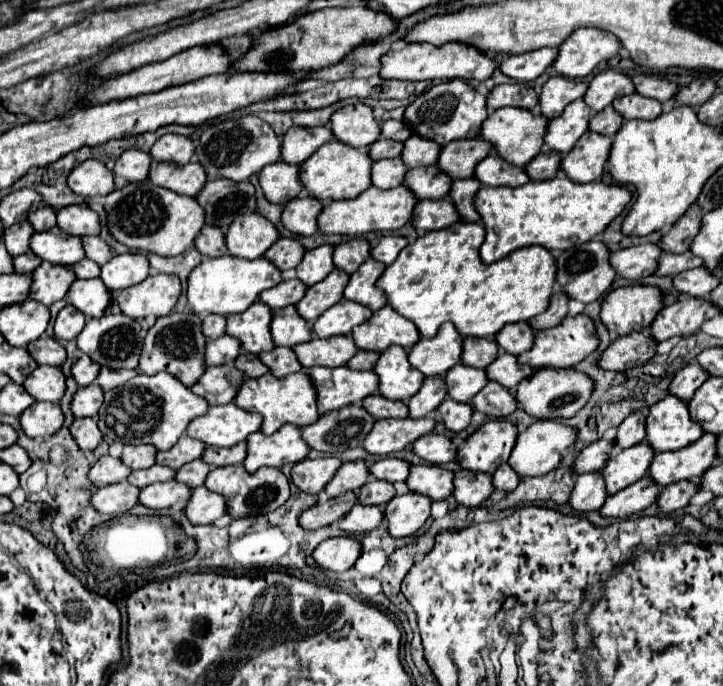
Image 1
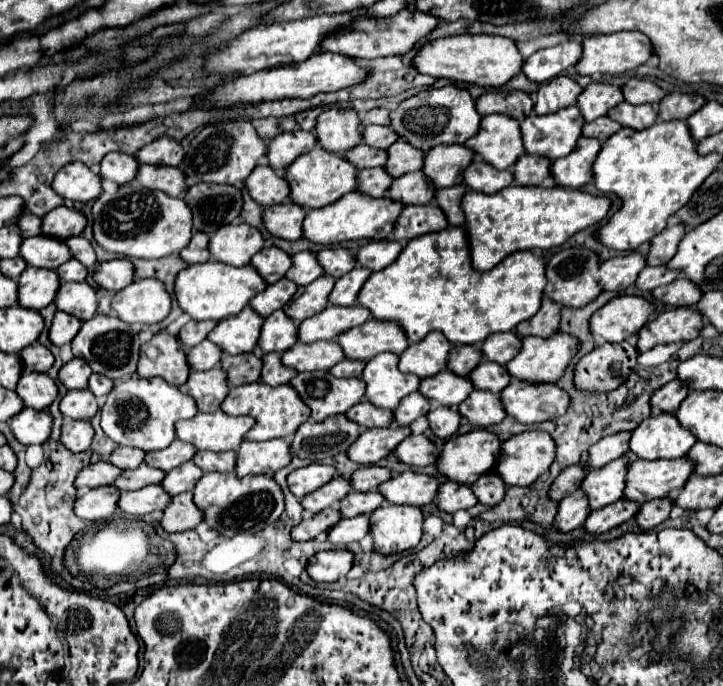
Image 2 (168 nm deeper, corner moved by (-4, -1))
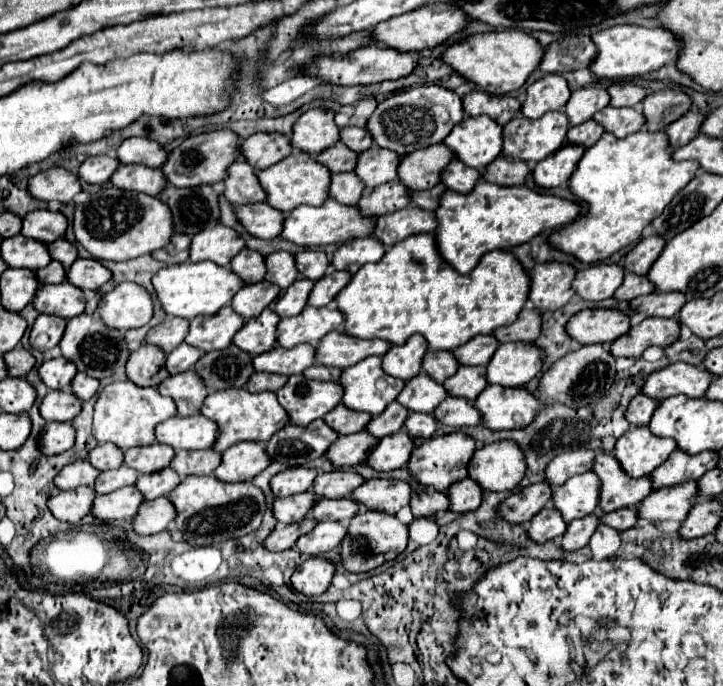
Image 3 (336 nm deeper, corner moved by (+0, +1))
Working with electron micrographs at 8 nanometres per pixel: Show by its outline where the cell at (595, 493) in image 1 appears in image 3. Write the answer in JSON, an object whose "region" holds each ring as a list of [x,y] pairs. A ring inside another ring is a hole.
{"region":[[[546,506],[544,510],[540,510],[540,514],[536,514],[530,524],[528,524],[528,536],[538,542],[544,544],[548,540],[558,540],[562,538],[562,534],[566,532],[566,520],[562,518],[560,510],[556,510],[554,506]]]}

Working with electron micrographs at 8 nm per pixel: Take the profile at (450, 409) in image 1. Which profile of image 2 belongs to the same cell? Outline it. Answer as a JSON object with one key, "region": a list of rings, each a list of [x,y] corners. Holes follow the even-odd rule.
{"region":[[[436,408],[432,412],[426,414],[428,422],[430,422],[430,430],[438,436],[438,438],[450,438],[460,424],[460,414],[454,408]]]}

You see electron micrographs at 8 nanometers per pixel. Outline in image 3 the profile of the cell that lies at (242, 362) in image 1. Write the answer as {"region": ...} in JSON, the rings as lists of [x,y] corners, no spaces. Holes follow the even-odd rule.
{"region":[[[228,346],[224,350],[206,352],[200,362],[196,362],[194,370],[202,376],[204,384],[210,390],[224,388],[242,388],[254,372],[252,356],[240,350],[238,346]]]}

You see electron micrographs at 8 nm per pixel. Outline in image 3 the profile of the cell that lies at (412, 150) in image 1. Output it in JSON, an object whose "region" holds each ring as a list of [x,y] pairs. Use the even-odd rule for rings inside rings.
{"region":[[[372,146],[366,152],[360,152],[360,162],[356,166],[358,178],[364,182],[366,192],[374,190],[378,184],[392,182],[398,178],[398,166],[400,166],[400,156],[392,150]]]}

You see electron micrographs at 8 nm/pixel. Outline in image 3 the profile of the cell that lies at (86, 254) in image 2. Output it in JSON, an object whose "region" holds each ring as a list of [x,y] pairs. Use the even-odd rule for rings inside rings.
{"region":[[[60,238],[60,240],[52,242],[52,244],[48,244],[48,250],[50,250],[50,256],[54,260],[62,262],[66,268],[70,268],[76,262],[76,258],[78,258],[76,246],[70,244],[66,238]]]}

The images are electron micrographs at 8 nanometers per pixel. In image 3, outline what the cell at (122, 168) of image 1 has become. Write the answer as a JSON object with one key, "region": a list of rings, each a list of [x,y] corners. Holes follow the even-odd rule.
{"region":[[[90,156],[80,166],[78,176],[88,184],[106,184],[118,166],[120,162],[114,156]]]}

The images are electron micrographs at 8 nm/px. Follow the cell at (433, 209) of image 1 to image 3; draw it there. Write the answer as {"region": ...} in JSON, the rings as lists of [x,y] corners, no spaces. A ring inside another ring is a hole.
{"region":[[[410,204],[402,210],[376,218],[374,236],[384,246],[392,246],[412,234],[434,232],[434,230],[436,230],[436,214],[428,210],[420,210],[420,206],[416,208],[414,204]]]}

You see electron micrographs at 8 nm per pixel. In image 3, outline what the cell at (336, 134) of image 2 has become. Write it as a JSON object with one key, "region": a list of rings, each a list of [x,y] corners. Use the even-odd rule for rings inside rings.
{"region":[[[312,108],[304,112],[294,124],[292,146],[318,156],[340,142],[340,128],[336,126],[334,116],[336,112],[330,108]]]}

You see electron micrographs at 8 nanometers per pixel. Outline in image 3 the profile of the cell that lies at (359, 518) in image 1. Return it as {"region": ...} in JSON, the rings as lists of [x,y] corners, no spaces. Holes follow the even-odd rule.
{"region":[[[320,522],[312,532],[304,534],[298,542],[296,548],[300,552],[318,556],[322,552],[328,552],[336,548],[348,534],[348,526],[344,522]]]}

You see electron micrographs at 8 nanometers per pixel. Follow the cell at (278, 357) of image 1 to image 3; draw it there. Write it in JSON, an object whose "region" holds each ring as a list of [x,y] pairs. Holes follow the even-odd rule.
{"region":[[[254,372],[252,378],[248,380],[248,390],[250,392],[276,392],[280,386],[284,386],[288,378],[282,374],[268,374],[268,372]]]}

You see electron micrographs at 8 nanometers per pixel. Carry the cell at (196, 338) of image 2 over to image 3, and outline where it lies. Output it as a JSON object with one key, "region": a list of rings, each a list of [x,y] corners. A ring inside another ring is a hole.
{"region":[[[168,318],[166,322],[154,326],[148,332],[146,342],[160,346],[168,354],[168,352],[172,352],[174,348],[178,348],[184,342],[184,338],[188,334],[188,328],[190,328],[188,320],[184,320],[184,318]]]}

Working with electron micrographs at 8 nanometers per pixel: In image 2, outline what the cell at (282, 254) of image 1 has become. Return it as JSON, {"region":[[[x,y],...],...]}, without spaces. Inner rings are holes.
{"region":[[[262,248],[256,256],[252,256],[250,266],[256,268],[256,272],[260,272],[260,276],[264,276],[266,284],[274,284],[280,278],[284,278],[284,272],[288,270],[288,264],[292,264],[290,256],[280,250],[280,248]]]}

